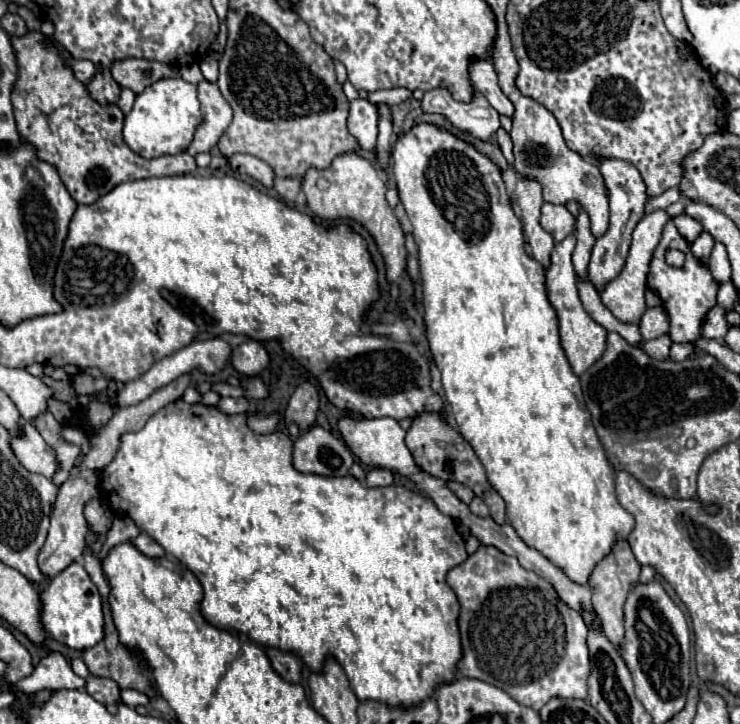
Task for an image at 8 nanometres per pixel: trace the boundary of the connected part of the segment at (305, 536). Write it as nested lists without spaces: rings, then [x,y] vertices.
[[[183,398],[161,408],[147,420],[141,430],[121,434],[115,458],[101,470],[101,490],[107,506],[113,512],[123,510],[141,532],[161,542],[165,552],[173,554],[187,570],[197,576],[203,586],[201,612],[213,626],[243,632],[261,646],[295,652],[313,672],[321,672],[325,658],[331,654],[343,666],[359,700],[375,698],[389,706],[415,706],[421,700],[429,698],[439,684],[451,682],[457,676],[457,658],[461,658],[461,640],[457,634],[459,606],[457,596],[445,582],[445,574],[453,566],[459,566],[469,554],[465,552],[463,536],[455,530],[453,518],[441,514],[437,506],[433,506],[431,498],[425,498],[421,492],[409,490],[405,486],[367,488],[353,476],[329,478],[319,474],[301,474],[293,468],[291,462],[291,438],[285,432],[255,434],[247,426],[249,416],[249,412],[225,414],[217,406],[207,406],[203,402],[187,404]]]

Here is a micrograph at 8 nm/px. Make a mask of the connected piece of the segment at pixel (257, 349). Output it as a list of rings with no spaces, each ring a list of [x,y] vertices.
[[[249,340],[249,342],[233,348],[233,366],[235,366],[235,370],[239,370],[247,376],[255,376],[257,372],[263,372],[269,366],[269,354],[265,352],[265,348],[259,342]]]

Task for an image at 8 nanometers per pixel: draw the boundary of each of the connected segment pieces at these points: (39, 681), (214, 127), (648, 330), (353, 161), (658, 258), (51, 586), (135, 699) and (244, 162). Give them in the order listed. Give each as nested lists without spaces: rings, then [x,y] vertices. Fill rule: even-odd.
[[[49,652],[47,656],[43,656],[39,660],[33,674],[19,680],[17,686],[21,686],[21,690],[37,690],[37,692],[39,690],[57,690],[61,686],[83,690],[85,680],[79,678],[77,674],[73,674],[69,662],[65,660],[65,656],[61,652]]]
[[[201,80],[197,84],[197,88],[199,88],[203,122],[195,130],[195,138],[187,150],[191,156],[195,156],[199,152],[211,152],[217,146],[221,134],[227,130],[227,126],[233,118],[231,106],[225,102],[225,98],[221,96],[215,82]]]
[[[661,306],[647,308],[639,320],[639,332],[645,340],[661,336]]]
[[[341,154],[325,170],[307,170],[303,178],[303,192],[307,196],[307,206],[311,212],[323,220],[355,220],[359,222],[375,240],[379,252],[383,254],[387,268],[387,282],[397,282],[407,268],[407,250],[401,224],[393,208],[385,200],[385,182],[379,178],[377,170],[357,154]]]
[[[669,220],[669,224],[665,226],[663,238],[661,238],[653,258],[651,258],[651,270],[649,270],[649,276],[647,276],[647,284],[649,284],[651,290],[655,290],[659,294],[663,308],[669,316],[669,322],[671,322],[669,338],[673,342],[693,342],[693,340],[697,340],[701,336],[699,330],[701,330],[701,324],[703,324],[707,310],[715,306],[715,296],[717,296],[719,284],[713,280],[709,268],[705,264],[697,262],[697,258],[693,258],[689,244],[685,242],[685,238],[681,238],[673,220]],[[671,248],[683,250],[687,254],[687,260],[681,268],[673,268],[665,262],[665,252],[671,250]]]
[[[71,562],[63,572],[53,576],[45,586],[45,590],[39,594],[39,602],[41,602],[43,628],[57,642],[77,650],[85,650],[101,642],[103,638],[101,596],[97,594],[97,586],[93,586],[89,574],[79,562]]]
[[[121,690],[121,702],[127,704],[127,706],[131,706],[131,708],[135,708],[139,704],[149,706],[149,698],[145,694],[137,692],[137,690]]]
[[[233,154],[229,158],[231,162],[231,168],[235,174],[247,174],[251,176],[253,180],[261,182],[265,188],[271,188],[273,186],[273,180],[275,180],[275,172],[269,164],[265,164],[261,158],[257,156],[251,156],[251,154]]]

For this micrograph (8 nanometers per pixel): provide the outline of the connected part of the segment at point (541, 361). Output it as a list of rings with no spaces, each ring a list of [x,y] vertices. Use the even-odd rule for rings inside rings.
[[[419,122],[415,124],[409,132],[397,138],[391,150],[393,158],[393,176],[397,182],[399,198],[401,204],[405,206],[405,212],[413,224],[413,238],[419,248],[419,268],[421,268],[421,286],[423,286],[423,308],[425,308],[425,328],[427,328],[427,340],[429,340],[429,350],[433,356],[433,362],[437,364],[443,380],[443,390],[447,396],[447,402],[453,410],[455,422],[459,426],[461,436],[473,446],[477,458],[481,460],[483,468],[487,470],[487,478],[491,486],[501,494],[501,498],[507,504],[507,518],[511,526],[545,558],[549,558],[555,566],[561,566],[569,578],[577,584],[587,584],[589,580],[589,570],[609,554],[613,542],[617,538],[627,538],[627,534],[633,530],[633,516],[617,502],[615,494],[615,470],[609,464],[605,456],[605,448],[601,446],[597,432],[591,424],[591,414],[585,406],[583,392],[579,386],[579,378],[573,374],[565,352],[559,342],[559,320],[555,314],[555,308],[551,306],[547,298],[547,288],[545,288],[545,268],[533,260],[525,252],[525,238],[523,238],[523,228],[519,218],[515,216],[511,208],[511,200],[505,190],[505,182],[501,178],[501,170],[497,164],[493,164],[485,154],[481,154],[475,146],[467,144],[465,140],[457,138],[455,134],[447,132],[445,128],[439,128],[435,124]]]

